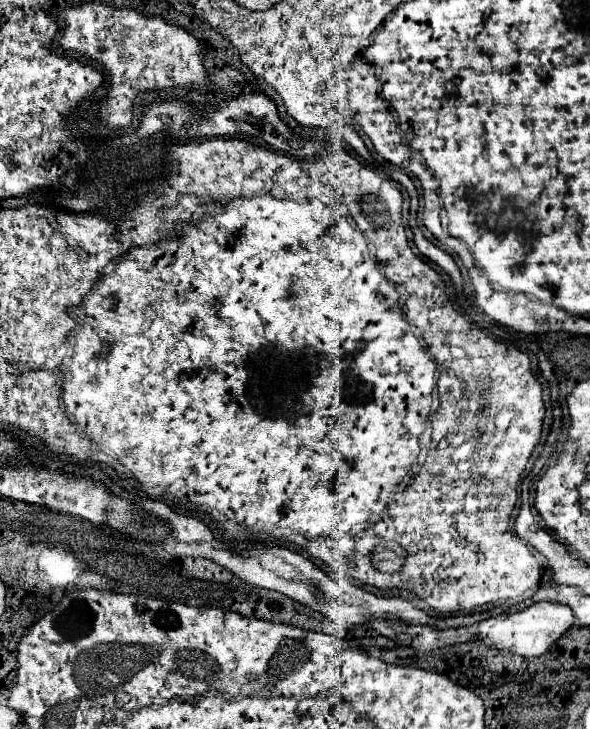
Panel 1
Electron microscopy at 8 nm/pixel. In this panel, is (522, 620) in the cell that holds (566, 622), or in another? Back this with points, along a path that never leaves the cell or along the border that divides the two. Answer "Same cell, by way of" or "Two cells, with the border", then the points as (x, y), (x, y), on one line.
Same cell, by way of (544, 624)

